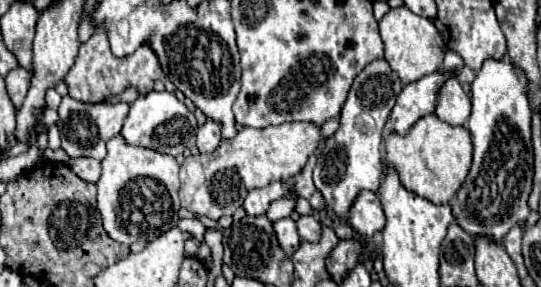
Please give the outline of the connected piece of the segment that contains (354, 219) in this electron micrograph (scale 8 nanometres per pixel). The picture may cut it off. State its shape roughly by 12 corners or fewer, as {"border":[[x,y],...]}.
{"border":[[360,192],[348,222],[368,238],[386,224],[378,194]]}

